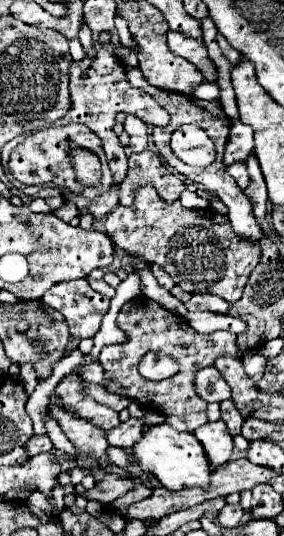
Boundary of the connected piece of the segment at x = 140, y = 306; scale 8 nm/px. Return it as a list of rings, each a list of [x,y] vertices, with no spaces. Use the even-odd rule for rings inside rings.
[[[135,297],[127,301],[117,317],[117,325],[127,333],[127,341],[123,345],[109,345],[101,349],[99,361],[105,369],[103,387],[107,387],[111,393],[125,395],[129,399],[135,399],[145,411],[159,411],[163,415],[177,415],[187,423],[189,431],[195,431],[197,427],[207,423],[207,401],[201,399],[195,391],[195,373],[207,365],[213,365],[217,357],[229,355],[239,359],[239,347],[237,347],[237,335],[229,331],[215,331],[209,335],[201,335],[191,325],[181,319],[173,317],[173,313],[167,313],[157,301],[147,297]],[[145,351],[161,351],[169,357],[173,357],[179,363],[179,373],[175,373],[169,379],[163,381],[145,381],[143,375],[137,371],[139,359],[145,355]]]

